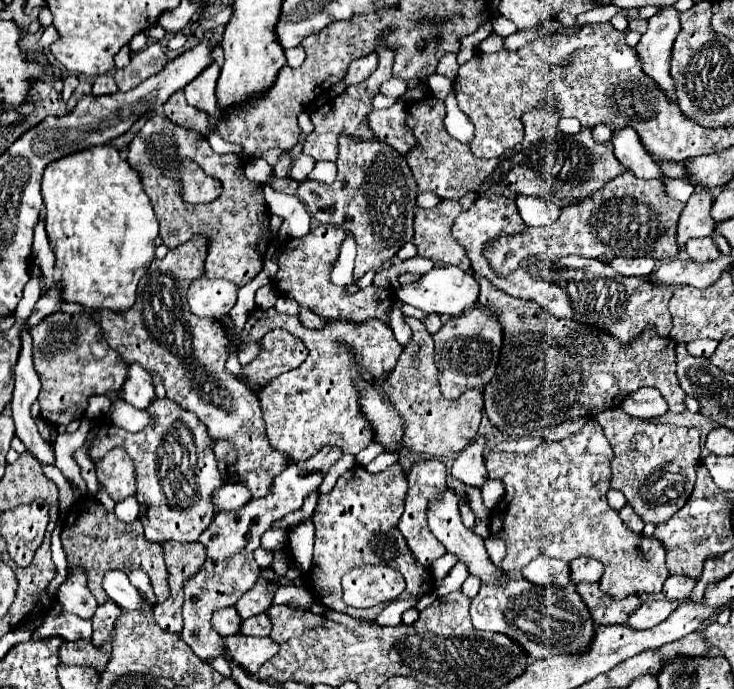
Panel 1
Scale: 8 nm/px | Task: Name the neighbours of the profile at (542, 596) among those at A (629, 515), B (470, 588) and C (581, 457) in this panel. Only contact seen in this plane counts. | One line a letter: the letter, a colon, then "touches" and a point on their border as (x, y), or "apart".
A: apart
B: touches (477, 592)
C: touches (510, 572)

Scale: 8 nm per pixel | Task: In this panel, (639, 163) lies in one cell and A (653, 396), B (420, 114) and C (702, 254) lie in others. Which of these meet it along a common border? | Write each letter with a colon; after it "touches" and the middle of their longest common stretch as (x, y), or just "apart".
A: apart
B: touches (617, 157)
C: apart

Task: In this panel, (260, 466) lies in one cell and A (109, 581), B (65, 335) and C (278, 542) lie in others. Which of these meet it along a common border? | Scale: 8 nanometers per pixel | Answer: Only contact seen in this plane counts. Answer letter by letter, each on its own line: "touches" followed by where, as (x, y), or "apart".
A: apart
B: touches (100, 329)
C: apart

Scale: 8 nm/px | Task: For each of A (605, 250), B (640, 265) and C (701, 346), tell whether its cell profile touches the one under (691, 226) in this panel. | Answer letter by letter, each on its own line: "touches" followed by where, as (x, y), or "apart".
A: touches (677, 227)
B: apart
C: apart

